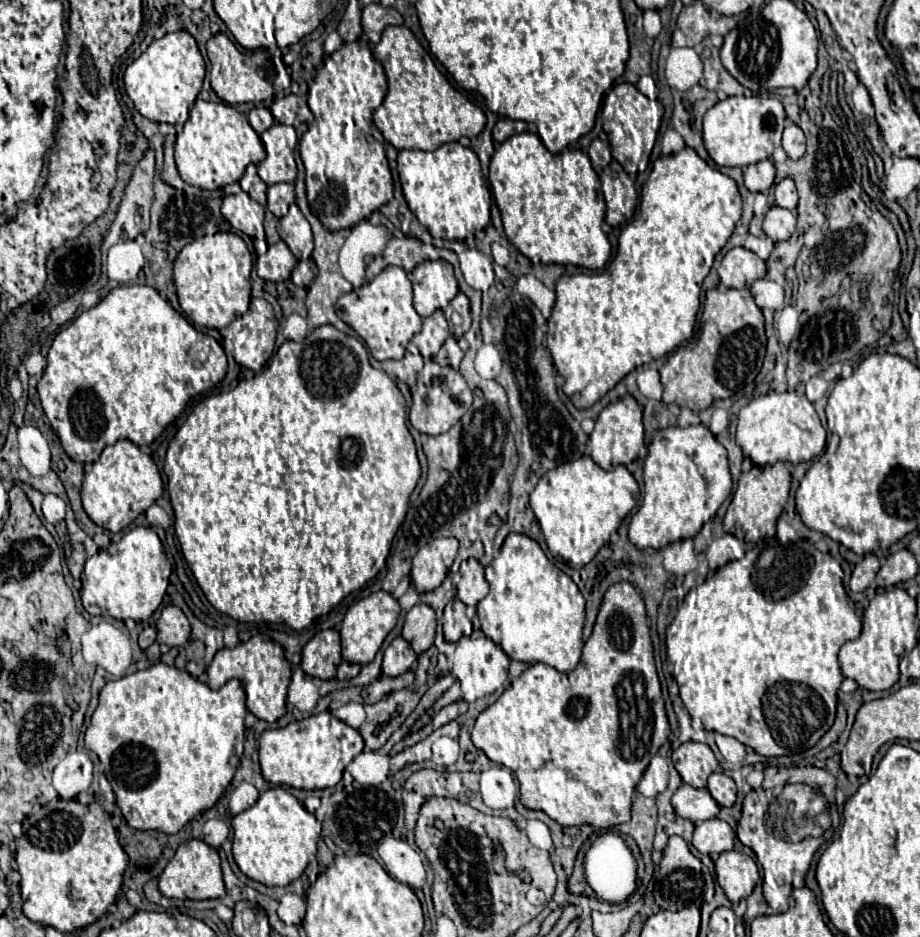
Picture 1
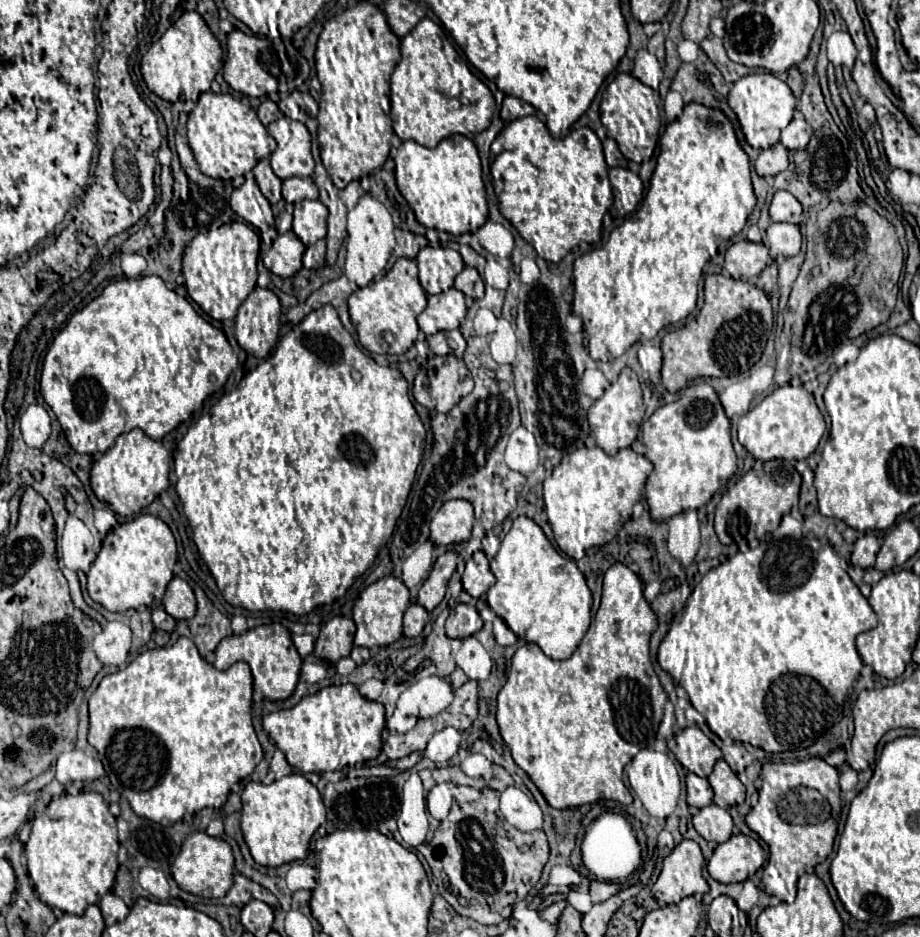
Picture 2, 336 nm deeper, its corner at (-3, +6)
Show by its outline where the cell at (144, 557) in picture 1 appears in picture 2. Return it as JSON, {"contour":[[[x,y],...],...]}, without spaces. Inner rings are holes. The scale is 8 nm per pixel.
{"contour":[[[144,513],[130,523],[118,525],[106,535],[106,539],[102,541],[102,549],[88,571],[88,595],[108,611],[128,611],[140,605],[152,605],[154,601],[160,601],[164,597],[166,585],[174,577],[172,575],[174,565],[176,565],[176,541],[170,527],[162,519]]]}

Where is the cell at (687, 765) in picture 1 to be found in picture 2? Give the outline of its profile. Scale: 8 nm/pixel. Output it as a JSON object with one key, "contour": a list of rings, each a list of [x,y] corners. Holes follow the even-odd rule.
{"contour":[[[686,727],[678,731],[668,741],[668,749],[682,763],[682,767],[698,777],[708,777],[714,763],[722,757],[722,751],[698,727]]]}

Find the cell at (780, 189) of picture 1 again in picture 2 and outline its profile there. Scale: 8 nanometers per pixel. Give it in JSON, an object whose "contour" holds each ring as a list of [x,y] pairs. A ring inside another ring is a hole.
{"contour":[[[776,191],[770,203],[770,219],[772,221],[786,221],[786,223],[800,223],[802,205],[790,191]]]}

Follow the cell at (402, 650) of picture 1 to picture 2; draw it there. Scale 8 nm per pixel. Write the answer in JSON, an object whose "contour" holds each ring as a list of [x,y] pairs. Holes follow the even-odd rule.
{"contour":[[[418,603],[410,605],[404,613],[404,635],[406,637],[418,637],[428,621],[428,611],[420,607]]]}

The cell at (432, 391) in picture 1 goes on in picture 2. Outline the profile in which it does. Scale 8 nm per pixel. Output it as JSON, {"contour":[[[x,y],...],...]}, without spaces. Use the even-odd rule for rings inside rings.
{"contour":[[[442,355],[430,357],[414,379],[414,399],[426,409],[448,413],[456,401],[474,389],[474,379],[466,369],[464,361]]]}

